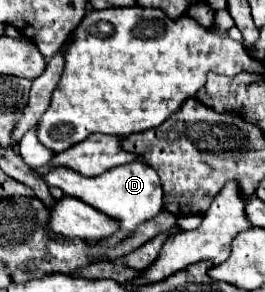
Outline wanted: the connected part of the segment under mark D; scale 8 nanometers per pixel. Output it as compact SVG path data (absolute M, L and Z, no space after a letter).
M131 161L125 165L117 165L97 177L85 177L69 167L51 167L47 169L47 173L43 173L43 181L49 187L59 187L63 189L65 195L71 197L79 197L81 201L85 201L87 205L99 209L101 213L111 215L113 219L117 219L121 223L121 231L117 235L113 235L111 239L103 239L99 243L95 243L89 251L91 261L103 257L105 249L111 245L117 245L129 231L133 231L139 223L153 219L161 209L163 209L163 189L161 189L161 179L157 175L157 171L153 167L149 167L147 163L141 161Z

